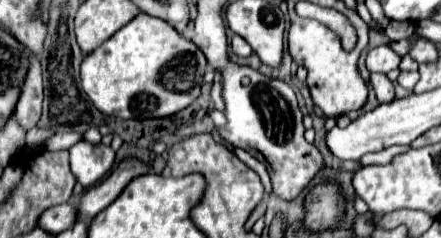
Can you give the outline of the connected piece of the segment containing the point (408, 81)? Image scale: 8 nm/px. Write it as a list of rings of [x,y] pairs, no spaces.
[[[400,71],[400,77],[398,77],[398,83],[404,87],[404,89],[414,89],[414,85],[418,83],[420,75],[414,71],[414,73],[408,73],[408,71]]]

